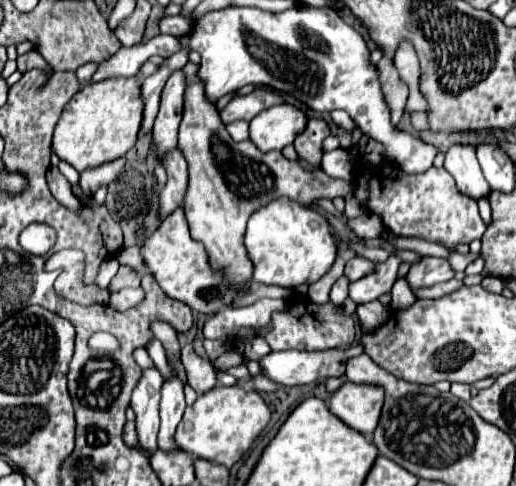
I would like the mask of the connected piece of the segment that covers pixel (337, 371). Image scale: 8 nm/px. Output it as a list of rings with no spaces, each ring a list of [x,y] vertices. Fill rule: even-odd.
[[[353,343],[349,349],[345,351],[339,351],[339,349],[327,349],[327,351],[271,351],[269,355],[265,355],[259,365],[261,365],[261,371],[267,379],[271,379],[273,383],[279,383],[279,385],[285,385],[285,387],[293,387],[293,385],[307,385],[307,383],[313,383],[317,379],[327,379],[327,377],[339,377],[345,373],[345,361],[353,355],[359,355],[363,353],[361,351],[361,345],[359,343]]]

